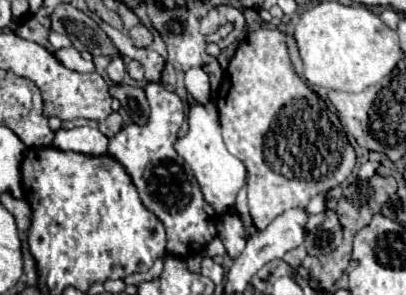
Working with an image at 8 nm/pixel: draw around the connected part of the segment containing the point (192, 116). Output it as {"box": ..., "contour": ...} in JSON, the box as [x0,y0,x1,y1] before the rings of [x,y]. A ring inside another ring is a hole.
{"box":[175,104,245,214],"contour":[[[191,104],[189,110],[189,132],[187,136],[179,138],[175,142],[175,152],[191,166],[199,188],[203,192],[205,202],[217,212],[217,214],[227,214],[233,212],[235,208],[235,198],[237,192],[243,188],[245,184],[245,166],[239,158],[235,158],[233,154],[229,154],[229,150],[223,144],[221,138],[221,124],[219,124],[219,114],[215,104]]]}

